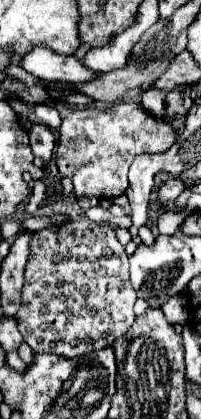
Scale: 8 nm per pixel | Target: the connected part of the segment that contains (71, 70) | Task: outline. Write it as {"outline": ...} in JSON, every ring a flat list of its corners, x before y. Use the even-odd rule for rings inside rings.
{"outline":[[34,47,28,55,22,57,20,67,32,73,34,77,46,81,64,81,64,83,84,83,94,81,100,73,84,67,84,63,72,55,58,55,46,47]]}

